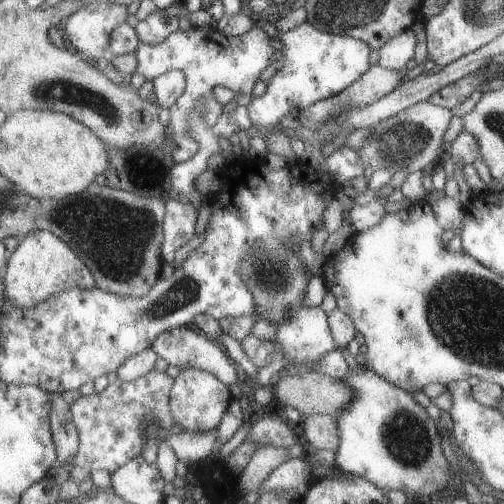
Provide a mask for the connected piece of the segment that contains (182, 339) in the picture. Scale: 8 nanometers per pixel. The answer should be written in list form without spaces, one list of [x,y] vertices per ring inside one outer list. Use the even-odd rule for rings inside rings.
[[[194,325],[174,328],[164,332],[153,341],[153,352],[163,358],[168,364],[178,366],[181,370],[186,368],[198,368],[210,372],[213,376],[219,377],[227,386],[235,384],[239,380],[239,372],[225,348],[219,340],[213,340],[200,332]]]

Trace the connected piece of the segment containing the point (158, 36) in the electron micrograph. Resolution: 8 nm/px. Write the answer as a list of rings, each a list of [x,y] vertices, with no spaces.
[[[183,2],[175,3],[166,9],[156,9],[147,18],[139,21],[135,30],[141,42],[156,45],[167,40],[171,34],[179,30],[179,19],[183,12],[187,16],[190,15]]]

